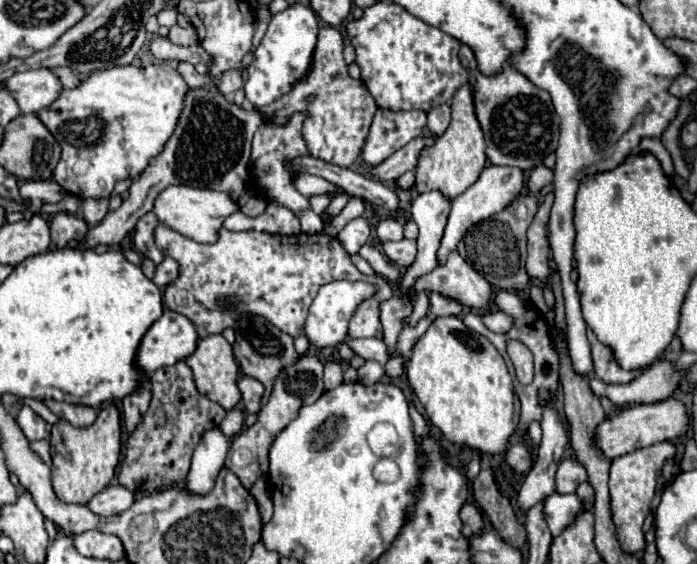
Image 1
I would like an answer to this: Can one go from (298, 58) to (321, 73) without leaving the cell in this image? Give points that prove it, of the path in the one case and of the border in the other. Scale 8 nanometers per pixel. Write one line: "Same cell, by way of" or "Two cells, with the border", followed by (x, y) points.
Two cells, with the border (261, 110), (262, 107), (267, 107), (275, 103), (280, 97), (287, 95), (300, 81), (306, 79), (308, 73), (312, 70), (312, 59), (321, 25)

